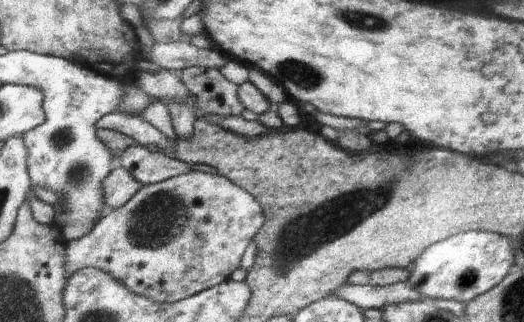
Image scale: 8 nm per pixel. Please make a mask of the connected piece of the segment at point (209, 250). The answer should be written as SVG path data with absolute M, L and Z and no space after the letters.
M194 170L187 174L180 174L164 181L142 186L125 204L119 208L108 210L92 228L92 231L81 237L79 240L72 240L65 245L64 263L67 279L71 273L84 268L98 268L99 270L109 273L114 279L124 284L132 293L145 297L146 299L160 303L176 303L186 297L200 293L202 290L218 285L229 279L230 274L240 266L242 254L246 251L248 244L253 241L253 237L264 223L265 215L262 206L254 196L251 196L246 190L234 185L228 178L220 174L208 174Z

